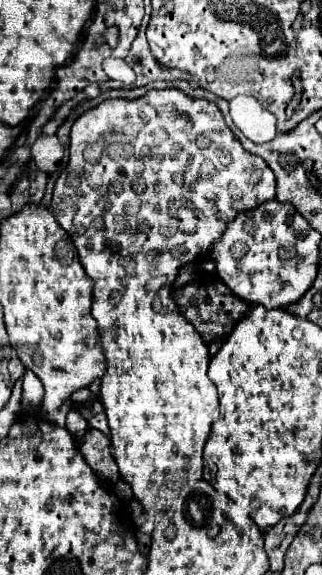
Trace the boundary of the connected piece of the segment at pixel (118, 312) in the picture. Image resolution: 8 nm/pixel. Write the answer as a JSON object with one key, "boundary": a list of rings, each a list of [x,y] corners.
{"boundary":[[[175,87],[149,89],[143,97],[137,97],[137,99],[109,99],[109,101],[99,103],[97,107],[85,111],[79,119],[75,119],[71,133],[69,133],[69,141],[71,141],[69,143],[69,163],[55,183],[51,211],[57,219],[57,223],[67,231],[73,245],[77,247],[83,269],[87,271],[87,275],[93,281],[91,315],[99,325],[101,347],[103,347],[103,355],[105,355],[105,363],[107,363],[107,371],[101,377],[99,393],[95,395],[89,389],[79,389],[71,395],[71,400],[74,403],[93,403],[93,401],[103,403],[105,415],[109,421],[109,429],[111,429],[111,445],[113,445],[115,463],[119,465],[123,479],[133,487],[133,495],[141,501],[147,519],[155,523],[159,513],[165,511],[169,507],[171,499],[175,499],[179,495],[179,489],[185,485],[185,481],[201,479],[201,475],[203,475],[203,447],[205,447],[205,441],[211,433],[213,421],[219,417],[217,389],[207,377],[207,367],[211,361],[207,343],[203,343],[203,337],[195,331],[195,327],[191,327],[191,323],[187,323],[185,315],[179,313],[179,305],[173,299],[173,281],[183,265],[207,259],[211,247],[223,237],[227,223],[231,223],[231,219],[235,219],[235,215],[239,215],[243,211],[251,211],[251,209],[259,207],[261,203],[275,199],[277,183],[275,183],[275,175],[269,169],[269,165],[261,157],[251,155],[249,151],[243,149],[239,139],[227,127],[217,103],[207,101],[207,99],[189,97],[187,93],[183,93],[181,89],[175,89]]]}

